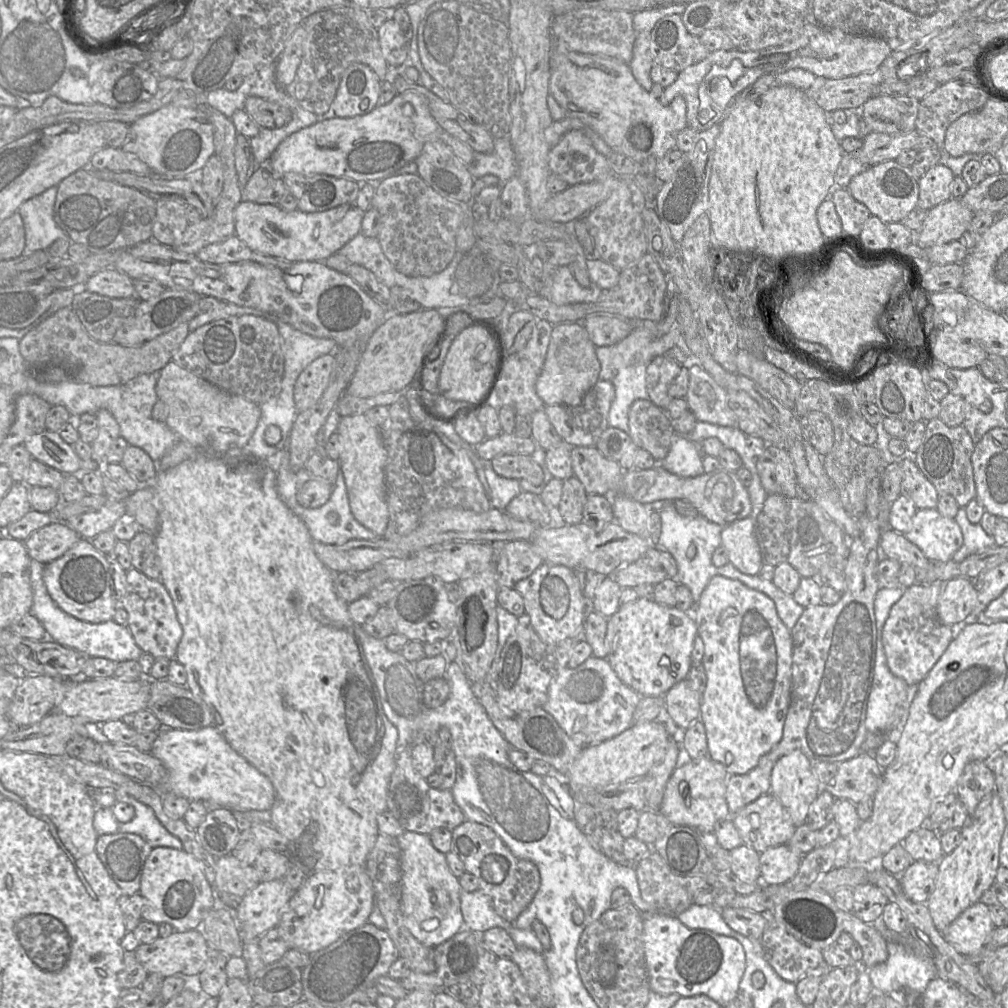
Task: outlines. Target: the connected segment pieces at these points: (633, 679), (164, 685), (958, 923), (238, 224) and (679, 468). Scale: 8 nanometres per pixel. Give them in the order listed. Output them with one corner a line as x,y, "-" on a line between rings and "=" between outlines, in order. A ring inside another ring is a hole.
638,598
621,605
608,618
606,659
618,678
641,697
663,697
672,686
688,677
697,634
697,625
690,613
=
150,680
147,709
157,717
161,728
196,731
213,725
213,715
205,702
194,696
186,686
178,686
168,680
=
978,901
964,910
942,933
959,954
967,956
987,945
994,928
988,906
=
242,200
234,211
235,234
252,251
285,259
299,261
324,261
337,253
347,242
361,232
364,216
355,204
343,204
315,213
299,209
285,211
275,204
257,204
=
675,433
669,453
658,464
680,477
696,477
705,473
702,459
703,453
697,443

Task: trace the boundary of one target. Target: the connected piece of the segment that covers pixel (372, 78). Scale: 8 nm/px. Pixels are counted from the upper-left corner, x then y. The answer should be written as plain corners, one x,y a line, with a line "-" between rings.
353,63
342,74
330,109
336,117
355,117
377,105
382,82
366,64

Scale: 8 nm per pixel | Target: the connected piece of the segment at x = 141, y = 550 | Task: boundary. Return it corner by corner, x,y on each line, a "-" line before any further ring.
140,530
128,544
133,568
151,579
160,580
160,561
154,536

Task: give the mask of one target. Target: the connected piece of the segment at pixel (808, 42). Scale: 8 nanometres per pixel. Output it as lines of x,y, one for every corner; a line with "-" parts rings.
810,20
794,39
779,46
756,51
735,48
711,52
702,61
679,72
677,80
664,89
659,101
661,105
668,106
676,96
682,96
687,104
687,126
701,132
719,123
733,100
764,74
776,75
802,68
818,77
841,79
875,71
891,51
881,37
827,28

